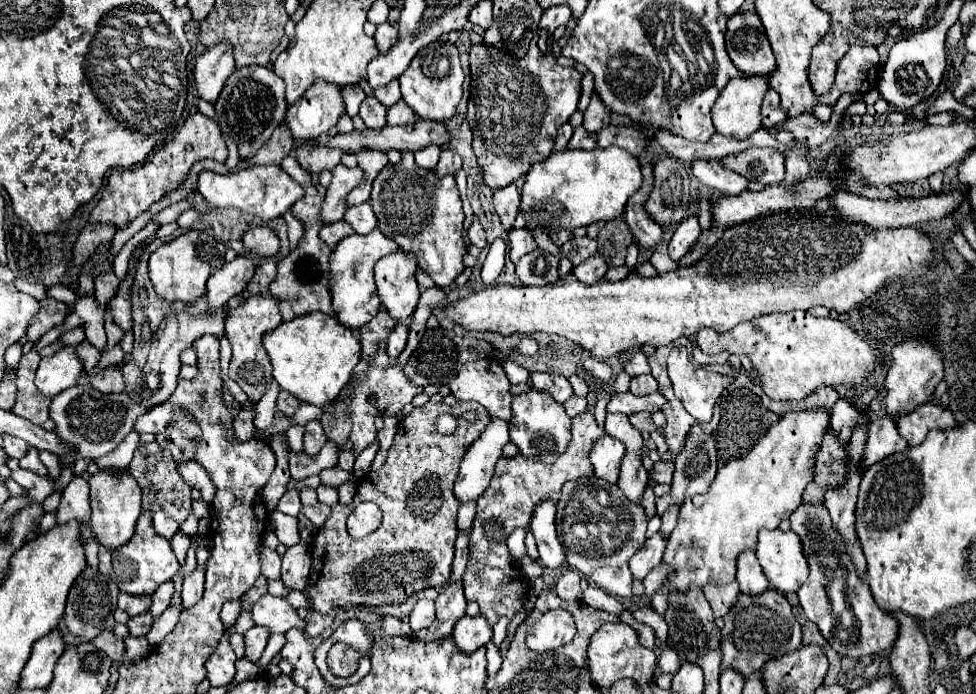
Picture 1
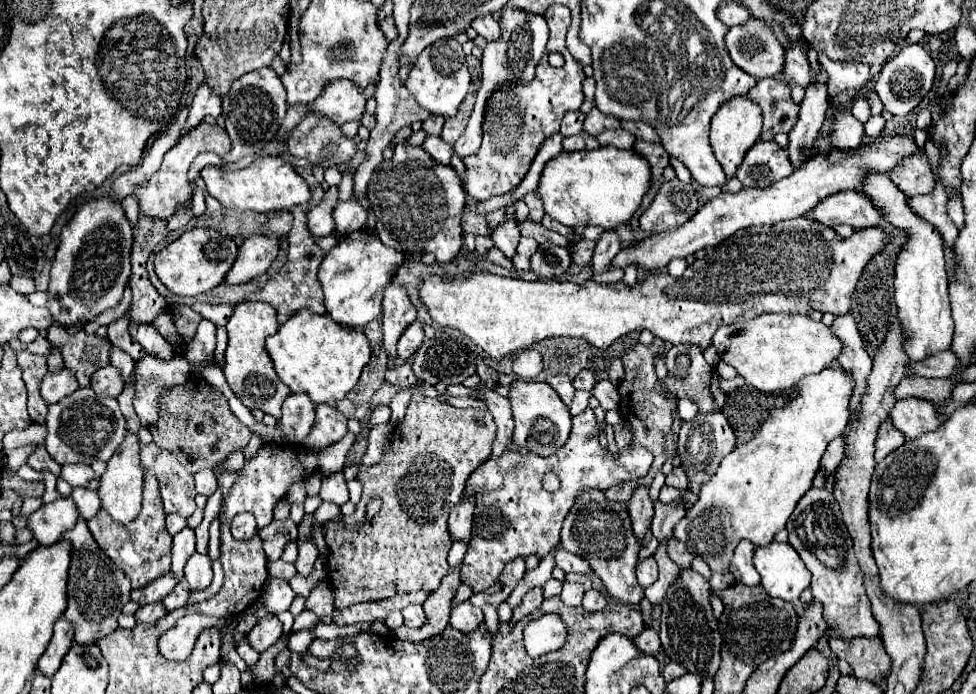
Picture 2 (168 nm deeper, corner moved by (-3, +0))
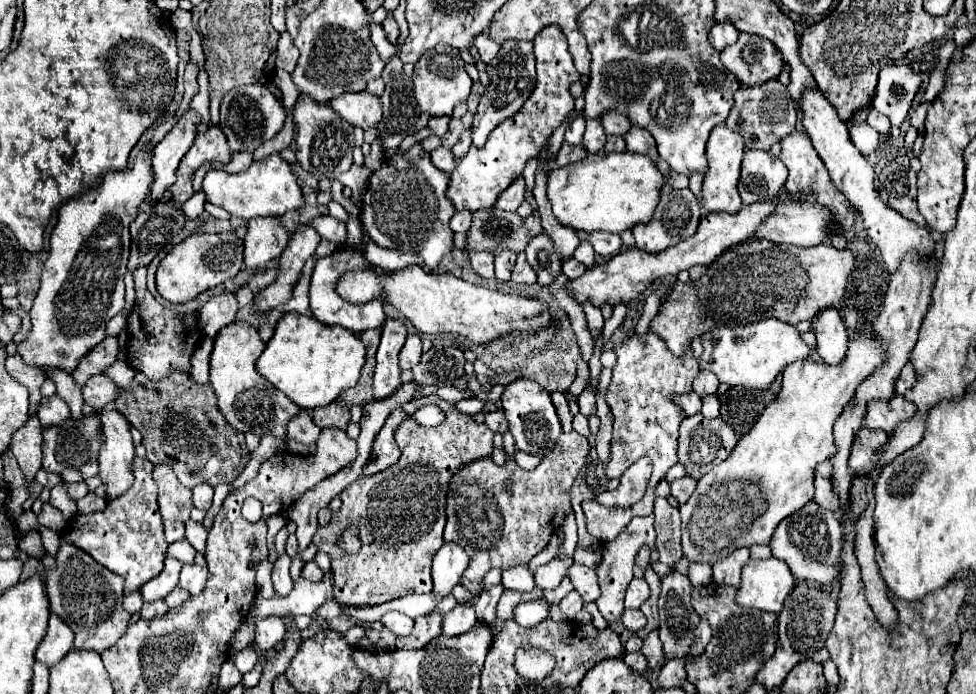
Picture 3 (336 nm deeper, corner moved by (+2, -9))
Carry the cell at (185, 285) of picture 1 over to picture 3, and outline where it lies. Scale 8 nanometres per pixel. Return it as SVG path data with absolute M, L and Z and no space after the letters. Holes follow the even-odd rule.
M236 232L226 234L194 234L176 244L160 262L156 272L156 286L164 300L172 304L184 304L194 300L200 292L206 292L228 278L234 278L244 268L244 240Z

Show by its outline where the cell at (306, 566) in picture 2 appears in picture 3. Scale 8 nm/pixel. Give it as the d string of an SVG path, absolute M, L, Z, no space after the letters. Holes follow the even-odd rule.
M306 562L304 570L302 570L302 576L304 576L306 580L310 580L310 582L318 582L318 580L322 580L324 572L318 568L316 562Z

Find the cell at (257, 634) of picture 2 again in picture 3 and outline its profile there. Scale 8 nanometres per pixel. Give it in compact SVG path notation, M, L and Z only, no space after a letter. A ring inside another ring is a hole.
M268 616L256 620L256 644L260 652L272 650L284 638L284 622L280 616Z

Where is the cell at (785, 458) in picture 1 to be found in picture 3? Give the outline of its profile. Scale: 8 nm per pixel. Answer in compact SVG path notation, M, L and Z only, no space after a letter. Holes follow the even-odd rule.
M872 332L854 334L848 344L846 358L838 366L830 366L826 362L816 362L812 358L790 364L782 374L782 388L764 412L762 418L738 438L732 454L718 466L714 466L708 474L698 480L698 486L690 500L680 506L682 514L682 552L690 562L706 562L716 564L726 554L752 544L768 544L774 528L786 516L798 512L806 506L814 496L814 470L820 462L832 458L836 454L832 426L844 412L844 408L852 402L856 388L868 380L876 368L886 362L886 350L876 340Z

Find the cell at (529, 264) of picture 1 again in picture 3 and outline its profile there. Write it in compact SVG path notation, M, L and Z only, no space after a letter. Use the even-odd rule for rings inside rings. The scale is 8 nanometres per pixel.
M544 232L538 234L538 236L534 236L534 238L528 242L524 254L526 254L528 264L530 264L530 266L536 270L536 274L538 274L538 284L550 286L550 284L558 278L562 258L560 258L560 254L554 250L554 242L550 240L550 236L546 236Z

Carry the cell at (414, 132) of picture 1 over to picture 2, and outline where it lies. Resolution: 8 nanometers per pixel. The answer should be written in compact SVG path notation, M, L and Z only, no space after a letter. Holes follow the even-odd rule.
M431 115L431 117L423 123L423 131L425 131L427 135L441 135L443 123L445 123L443 117L439 117L439 115Z

